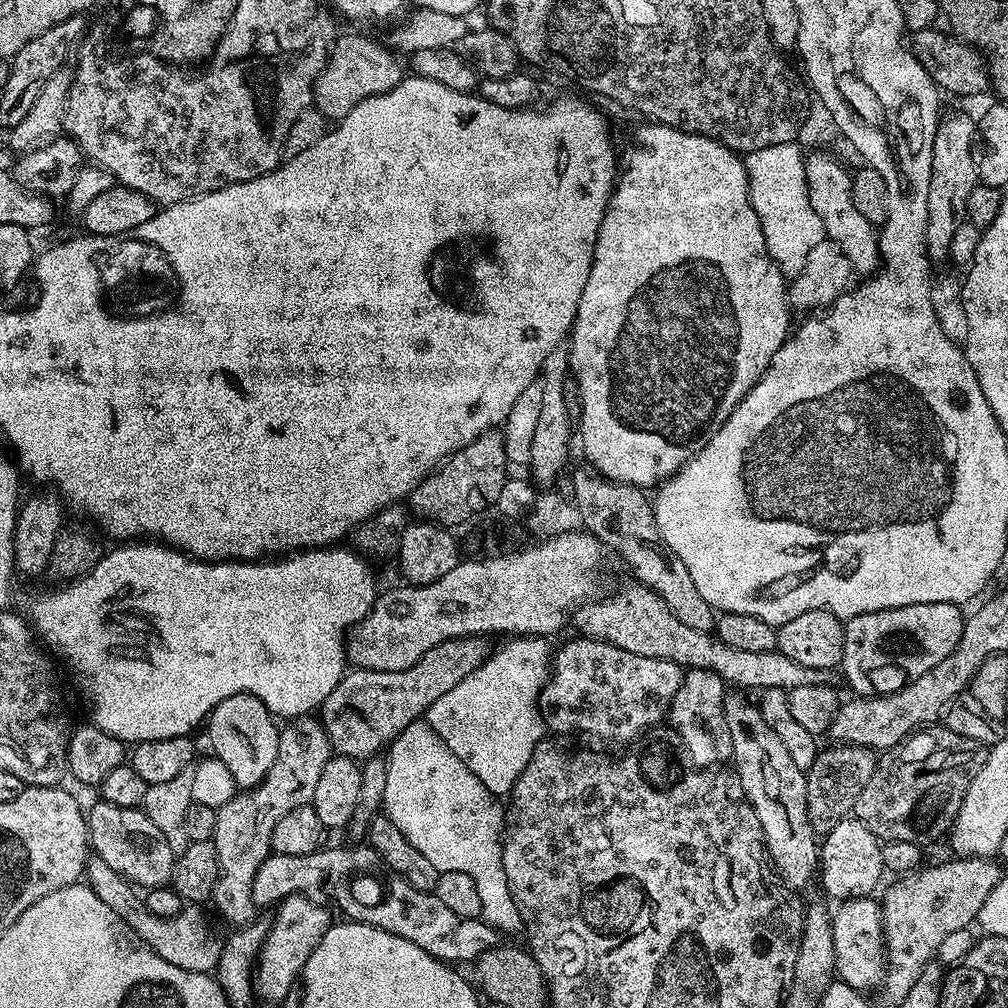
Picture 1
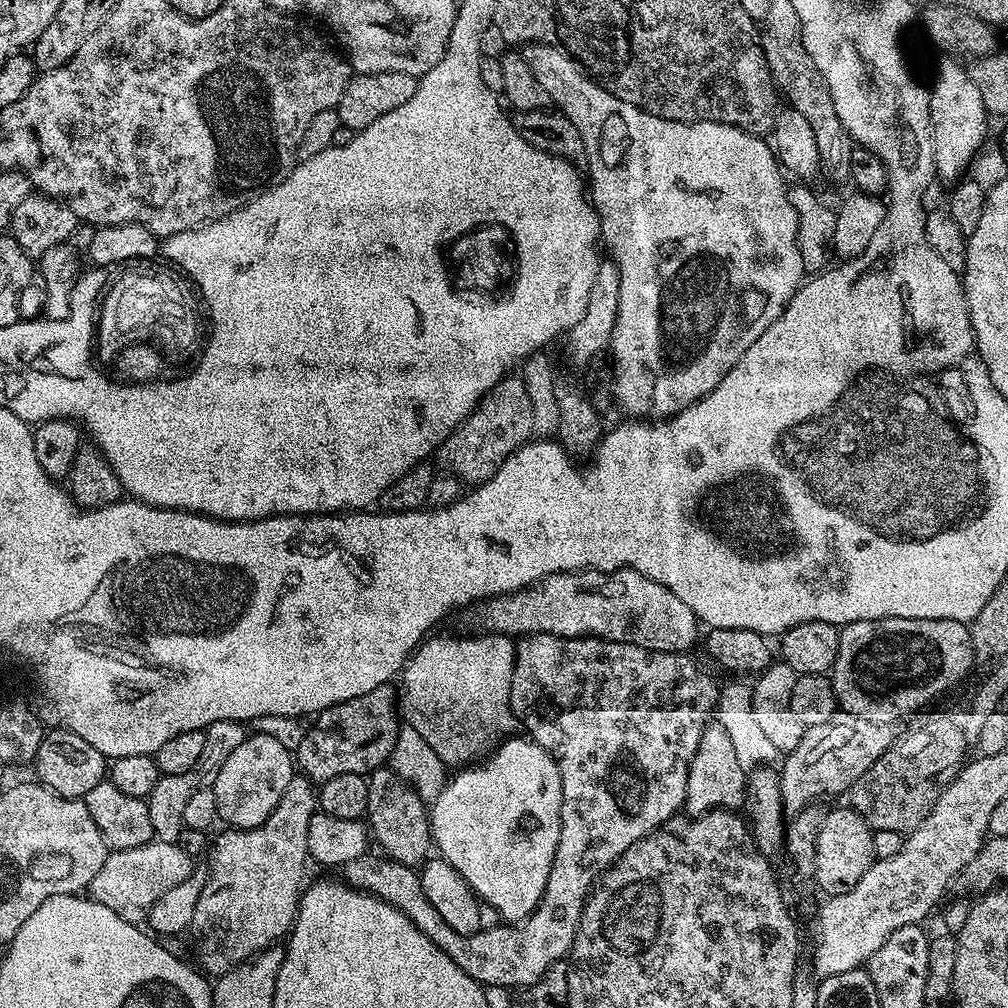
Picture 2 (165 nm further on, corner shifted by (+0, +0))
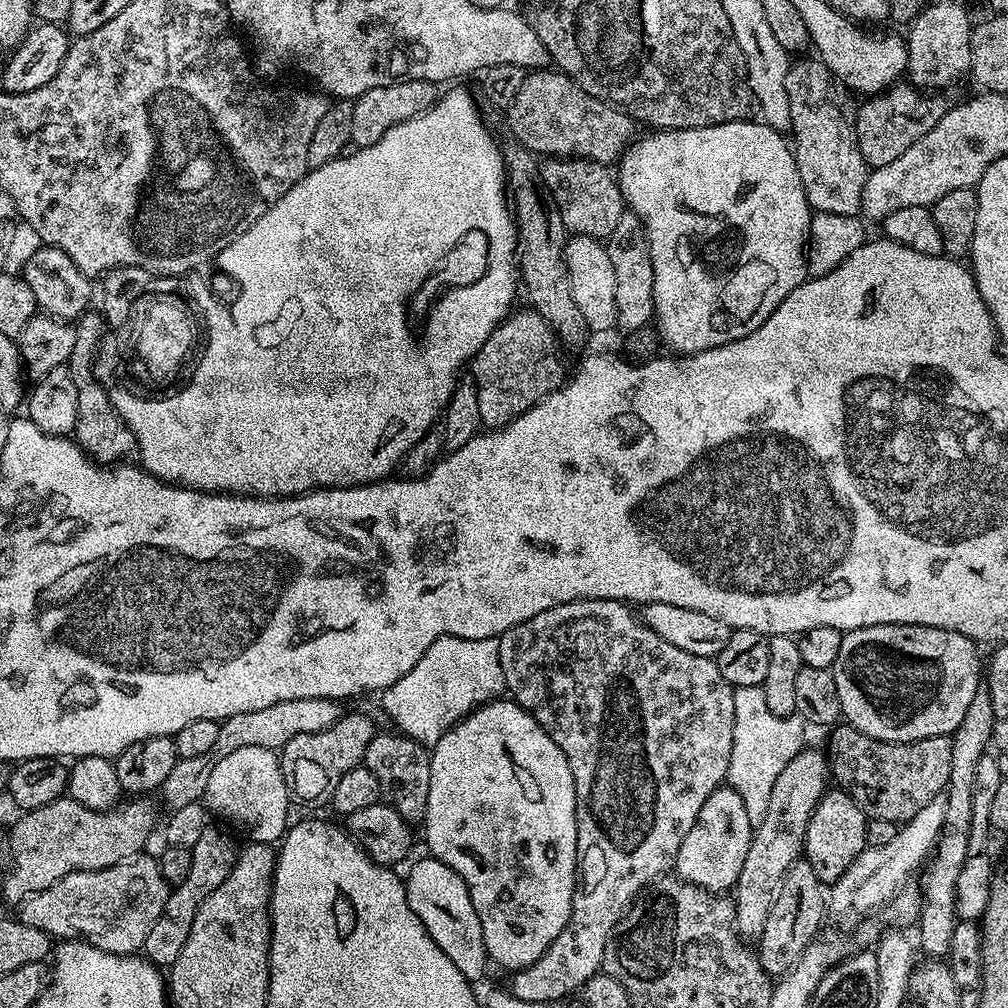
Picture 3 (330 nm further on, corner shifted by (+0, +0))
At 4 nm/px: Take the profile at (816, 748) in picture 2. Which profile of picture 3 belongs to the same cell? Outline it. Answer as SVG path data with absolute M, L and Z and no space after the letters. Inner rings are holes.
M812 746L805 747L790 762L786 762L786 770L778 774L778 782L774 782L774 790L770 794L770 803L766 806L766 814L763 820L755 825L750 851L746 853L746 862L742 862L742 874L738 874L738 882L734 889L734 903L736 905L736 935L748 942L759 941L760 935L764 933L766 926L766 914L770 914L770 906L778 898L778 890L786 870L794 861L801 859L804 851L804 839L806 838L806 826L823 798L824 793L830 788L830 769L827 755Z

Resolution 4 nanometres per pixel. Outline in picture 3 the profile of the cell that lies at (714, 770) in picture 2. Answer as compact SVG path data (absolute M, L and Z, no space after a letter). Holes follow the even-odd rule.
M731 786L716 788L714 794L710 794L710 798L702 802L702 810L698 810L698 818L690 834L682 838L682 846L678 850L674 865L675 875L696 888L705 888L707 892L724 894L735 889L738 874L742 874L742 862L746 862L746 853L750 851L753 831L754 821L750 818L750 814L746 814L746 805L743 804L740 795Z

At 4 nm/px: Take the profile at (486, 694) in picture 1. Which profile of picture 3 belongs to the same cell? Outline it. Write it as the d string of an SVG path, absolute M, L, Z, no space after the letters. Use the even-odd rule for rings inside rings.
M439 636L414 662L414 670L406 670L398 682L379 693L378 704L392 719L395 731L434 746L459 720L505 692L499 639Z

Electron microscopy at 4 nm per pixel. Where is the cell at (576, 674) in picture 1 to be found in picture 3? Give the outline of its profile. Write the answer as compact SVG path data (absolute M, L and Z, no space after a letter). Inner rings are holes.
M575 600L566 602L562 606L554 606L550 610L542 610L542 614L534 614L534 618L506 630L504 635L499 637L502 674L507 695L540 723L542 730L546 730L546 734L554 738L554 742L570 762L576 787L576 825L578 826L576 854L577 857L582 858L582 883L579 885L576 897L572 899L572 916L568 920L568 925L562 930L562 934L558 934L558 938L554 938L554 942L546 950L546 954L538 958L538 962L534 962L528 968L520 969L519 972L511 973L511 996L525 1002L551 1006L555 1000L560 1000L571 992L579 993L584 983L603 969L604 951L614 929L624 919L628 909L636 903L641 893L649 886L655 885L667 873L664 872L667 868L669 871L675 865L676 855L682 846L682 838L690 834L698 818L698 810L702 810L702 802L706 802L706 798L710 798L710 794L714 794L714 790L721 787L728 778L730 750L734 746L732 685L726 682L726 678L722 678L715 659L686 654L686 650L678 650L678 646L666 642L666 638L659 636L650 625L644 623L637 613L635 616L631 610L633 611L623 600Z

